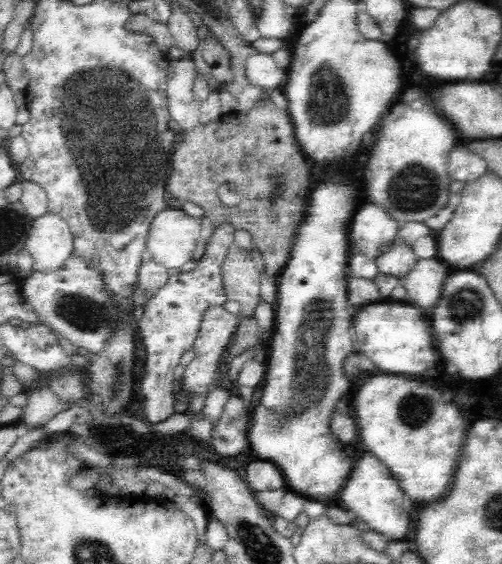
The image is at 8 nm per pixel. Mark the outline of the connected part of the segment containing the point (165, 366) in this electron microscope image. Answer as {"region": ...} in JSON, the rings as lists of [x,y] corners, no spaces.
{"region":[[[224,222],[216,225],[210,236],[210,242],[205,246],[202,259],[196,263],[195,268],[184,275],[170,275],[160,290],[148,294],[142,306],[138,327],[145,346],[146,368],[142,374],[140,392],[146,398],[144,420],[149,425],[164,422],[176,413],[174,401],[179,383],[174,370],[180,365],[180,358],[193,347],[204,309],[210,305],[222,305],[227,301],[220,264],[224,262],[228,248],[233,244],[234,231],[235,226],[232,223]]]}

